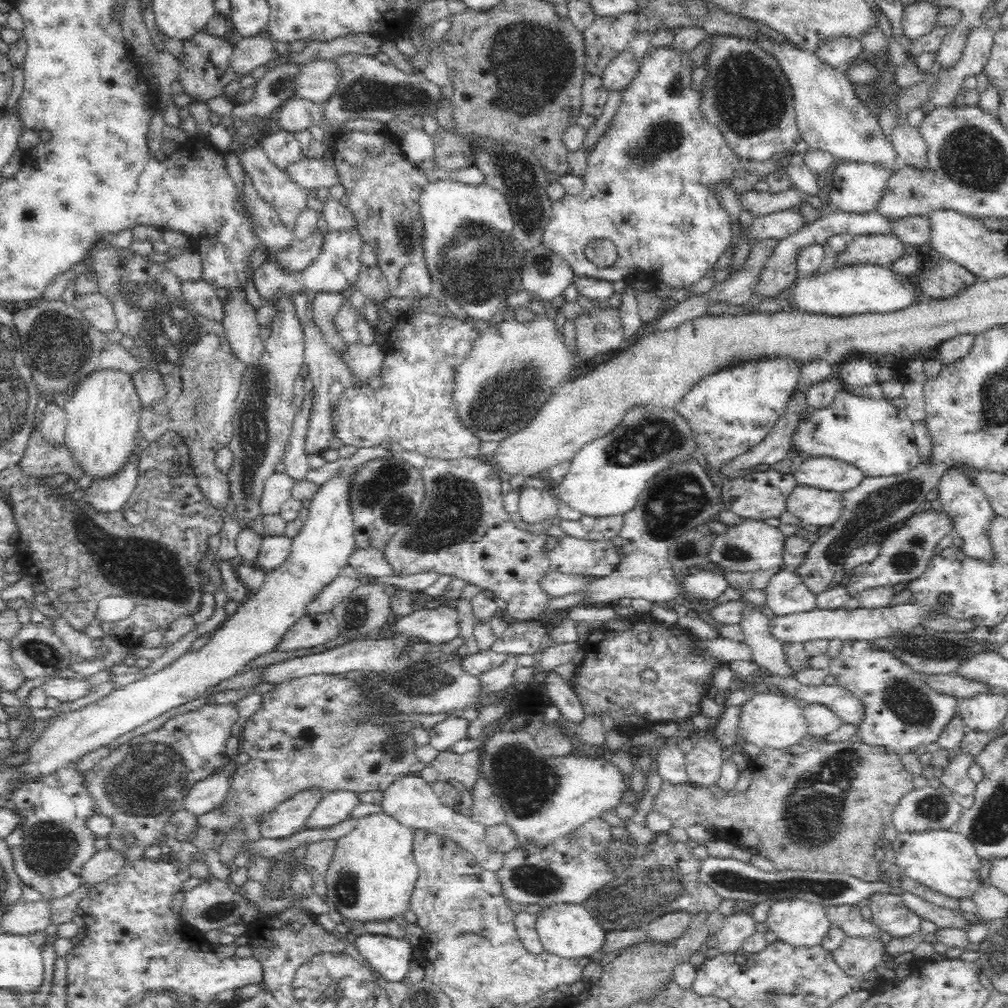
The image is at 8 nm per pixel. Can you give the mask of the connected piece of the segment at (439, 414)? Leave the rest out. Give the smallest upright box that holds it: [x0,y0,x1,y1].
[332,310,480,460]

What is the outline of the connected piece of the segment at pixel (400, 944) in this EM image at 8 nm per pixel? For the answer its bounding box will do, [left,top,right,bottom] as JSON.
[355,933,414,982]

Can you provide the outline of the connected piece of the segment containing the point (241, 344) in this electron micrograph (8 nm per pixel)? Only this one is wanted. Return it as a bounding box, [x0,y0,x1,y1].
[223,290,263,366]

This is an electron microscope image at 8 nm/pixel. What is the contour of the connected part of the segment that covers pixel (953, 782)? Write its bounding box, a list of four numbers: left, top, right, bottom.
[940,749,976,798]

